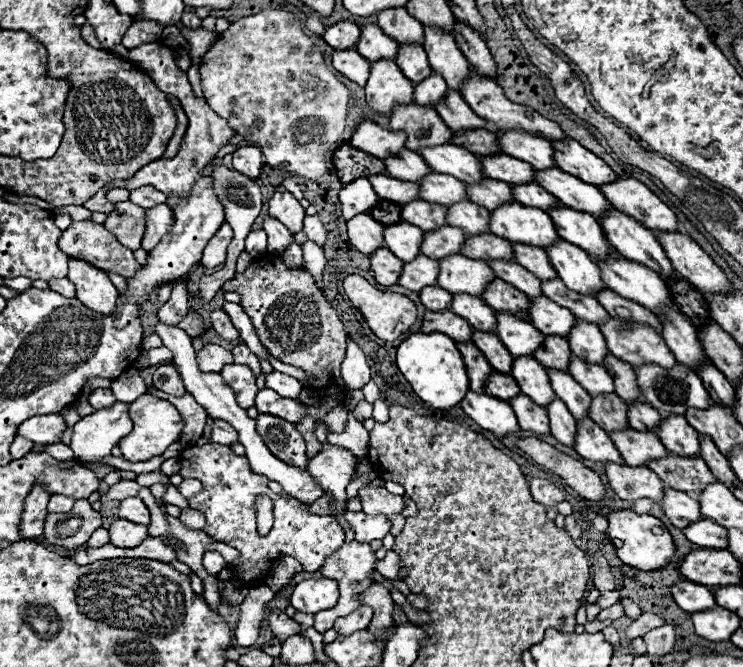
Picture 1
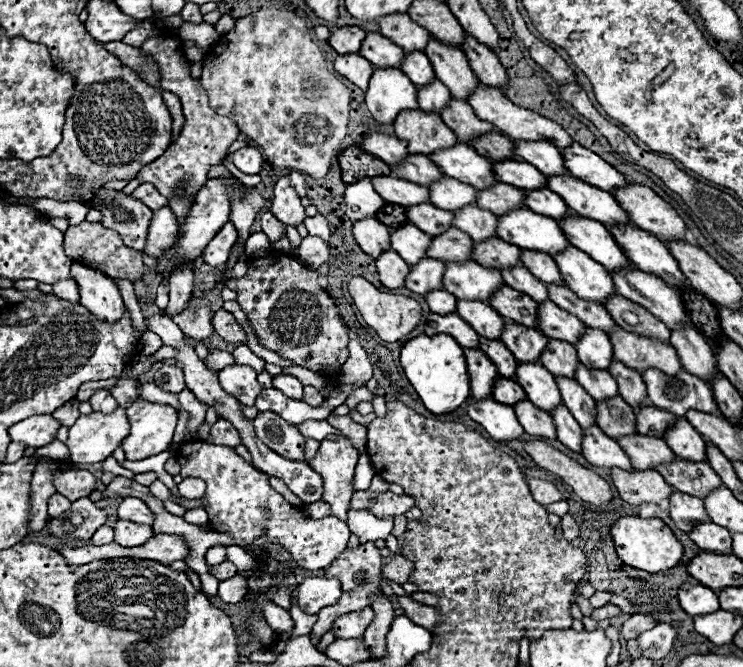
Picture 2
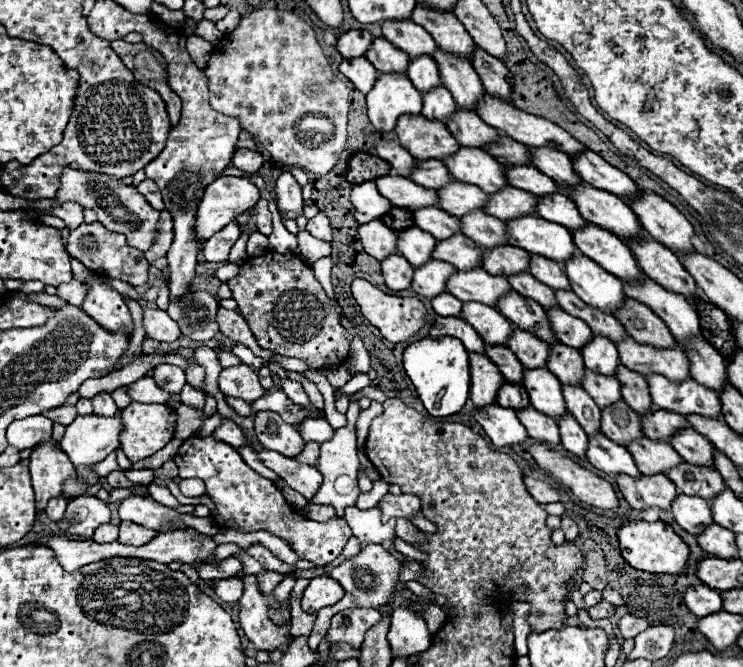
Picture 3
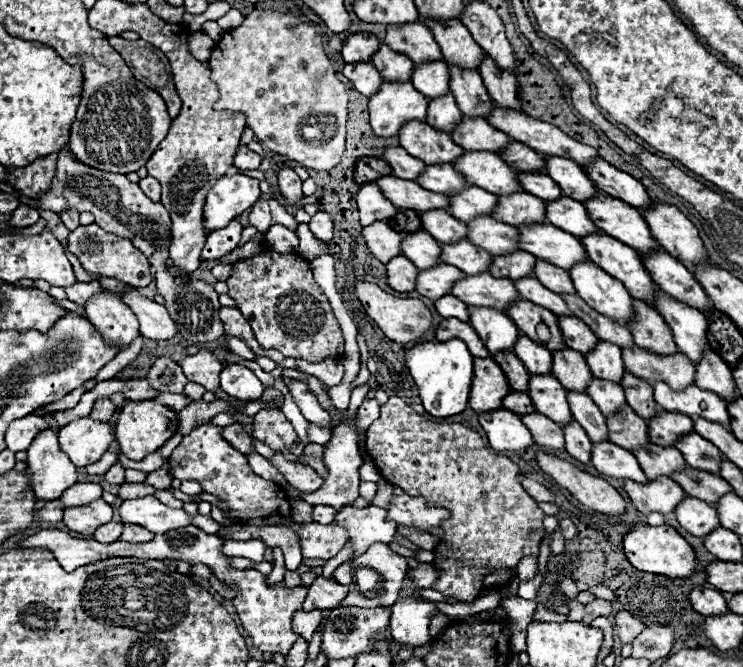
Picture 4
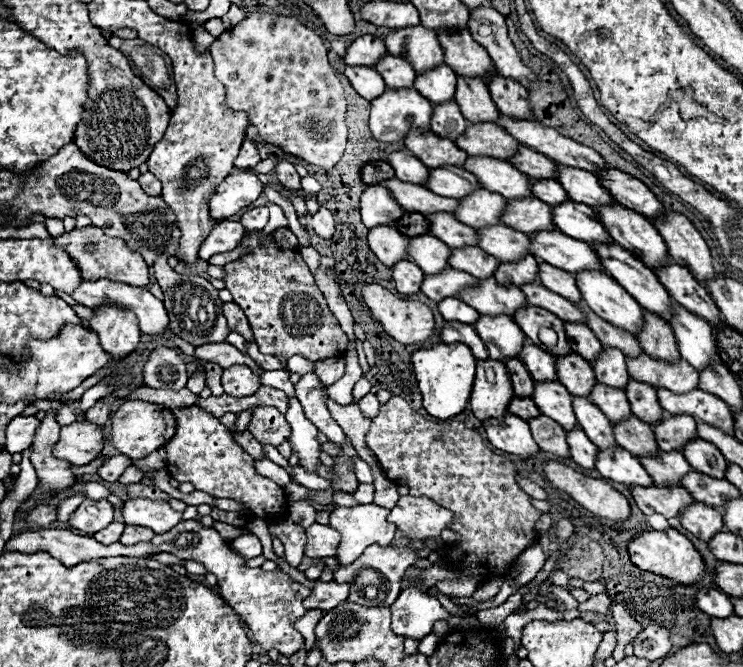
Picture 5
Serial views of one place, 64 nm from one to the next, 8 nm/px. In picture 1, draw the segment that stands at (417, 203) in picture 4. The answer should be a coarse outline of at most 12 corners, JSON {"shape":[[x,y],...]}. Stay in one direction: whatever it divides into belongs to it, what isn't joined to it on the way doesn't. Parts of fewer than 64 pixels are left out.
{"shape":[[372,174],[374,192],[384,200],[406,204],[418,200],[418,184]]}

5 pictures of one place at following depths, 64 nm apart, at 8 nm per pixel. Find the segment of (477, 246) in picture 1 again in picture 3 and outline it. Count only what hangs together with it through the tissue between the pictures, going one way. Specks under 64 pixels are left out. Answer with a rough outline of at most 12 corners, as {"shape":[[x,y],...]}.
{"shape":[[516,246],[484,250],[482,268],[490,274],[518,274],[530,254]]}

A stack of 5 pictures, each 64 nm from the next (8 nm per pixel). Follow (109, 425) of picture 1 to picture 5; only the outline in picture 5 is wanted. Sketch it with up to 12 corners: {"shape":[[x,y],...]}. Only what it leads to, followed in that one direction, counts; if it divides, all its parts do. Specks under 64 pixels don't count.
{"shape":[[62,426],[54,454],[84,466],[104,448],[104,426]]}

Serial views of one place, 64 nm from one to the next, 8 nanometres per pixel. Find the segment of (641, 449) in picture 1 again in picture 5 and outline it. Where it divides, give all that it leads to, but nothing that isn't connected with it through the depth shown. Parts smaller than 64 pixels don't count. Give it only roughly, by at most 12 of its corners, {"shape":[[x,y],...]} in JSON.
{"shape":[[658,450],[640,464],[654,484],[680,484],[690,470],[678,450]]}

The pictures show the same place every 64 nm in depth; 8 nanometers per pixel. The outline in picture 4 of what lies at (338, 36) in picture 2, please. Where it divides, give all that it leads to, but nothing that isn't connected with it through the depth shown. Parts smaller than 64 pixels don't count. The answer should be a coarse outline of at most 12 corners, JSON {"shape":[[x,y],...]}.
{"shape":[[374,34],[344,40],[344,62],[366,62],[378,50]]}

